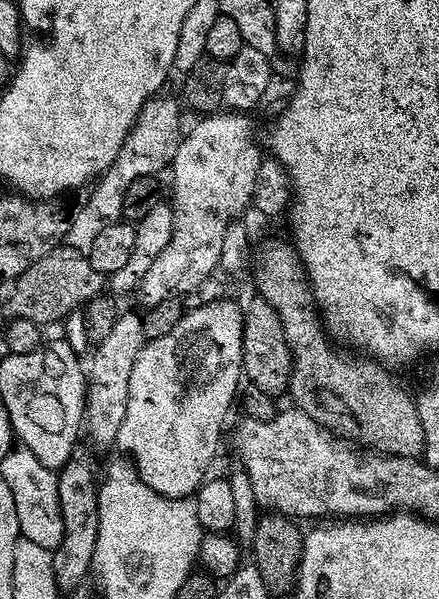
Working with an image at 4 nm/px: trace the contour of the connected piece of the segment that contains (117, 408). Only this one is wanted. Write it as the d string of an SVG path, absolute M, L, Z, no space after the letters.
M125 310L120 313L111 334L92 349L93 361L87 364L83 428L101 448L112 449L116 445L119 426L123 426L123 414L127 414L127 386L131 386L131 370L146 343L144 319Z

